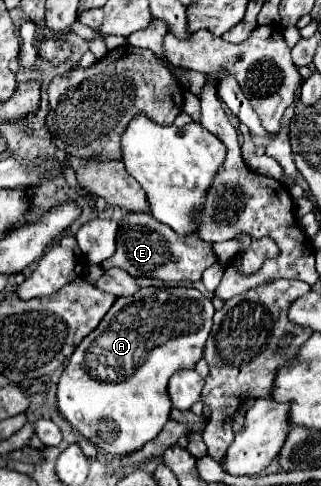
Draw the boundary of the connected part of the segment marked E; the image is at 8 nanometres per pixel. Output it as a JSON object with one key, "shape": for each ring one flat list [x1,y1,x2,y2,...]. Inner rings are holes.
{"shape":[[126,214,120,220,118,236,116,236,116,252,102,262,102,268,122,268,134,278,158,278,164,282,182,282,190,280,196,282,202,278,202,272,216,262,212,252,212,244,198,238,198,234,174,234,168,226,162,226,150,214]]}

